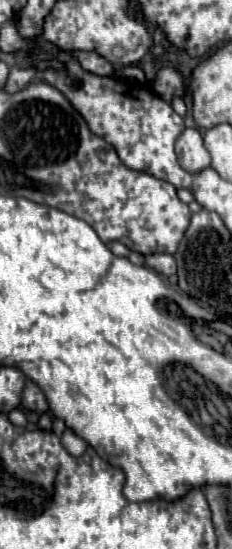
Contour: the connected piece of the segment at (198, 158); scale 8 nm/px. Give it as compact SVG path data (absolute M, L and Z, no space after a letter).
M186 128L180 134L176 142L176 156L178 156L180 166L190 174L210 168L210 154L202 144L200 132L194 128Z

